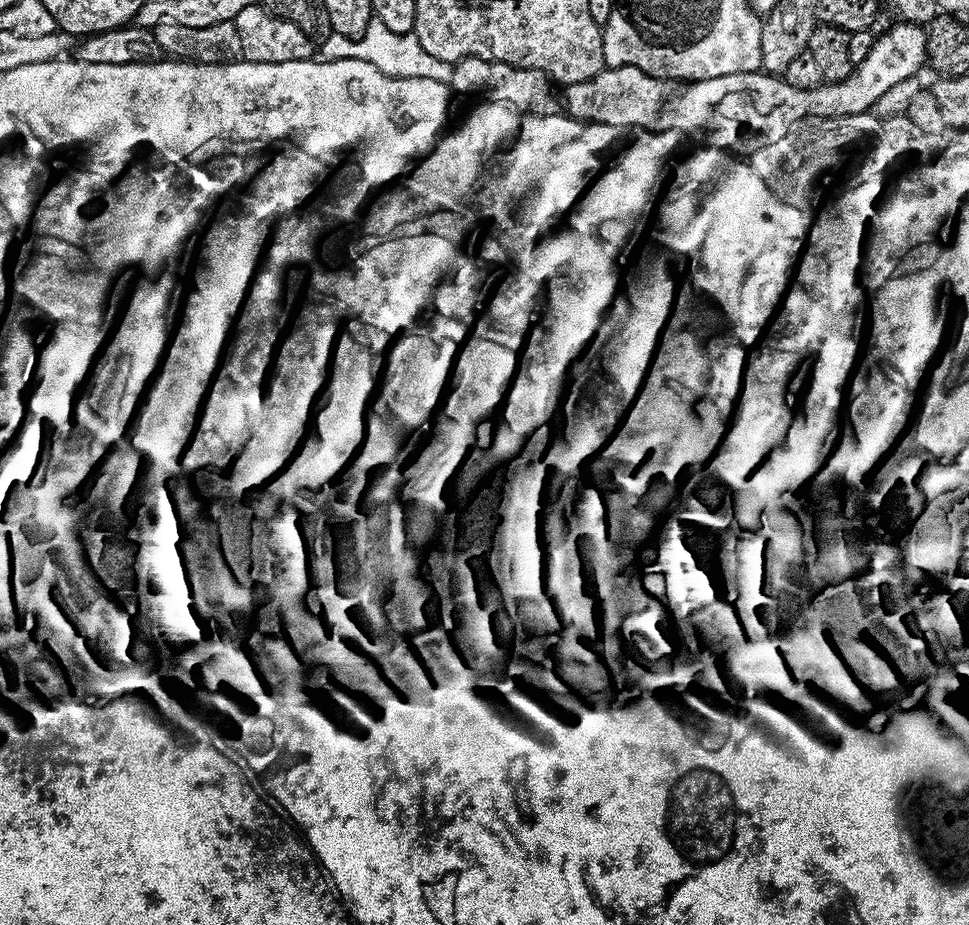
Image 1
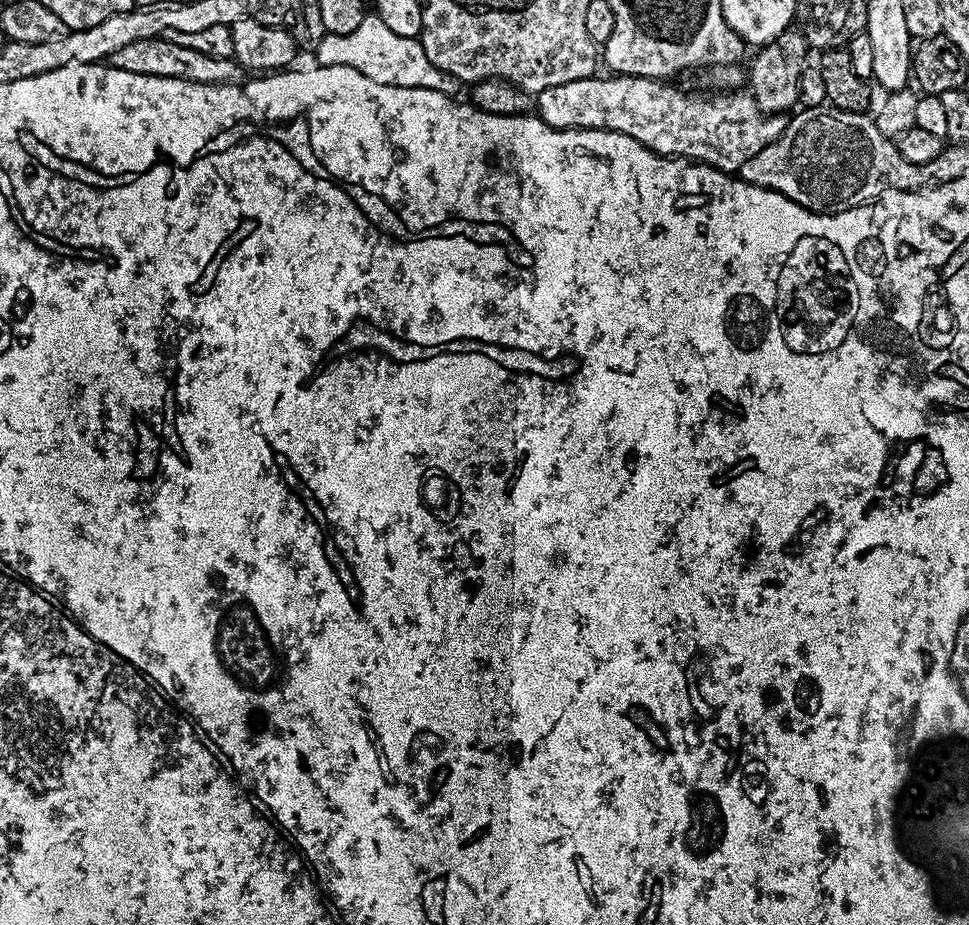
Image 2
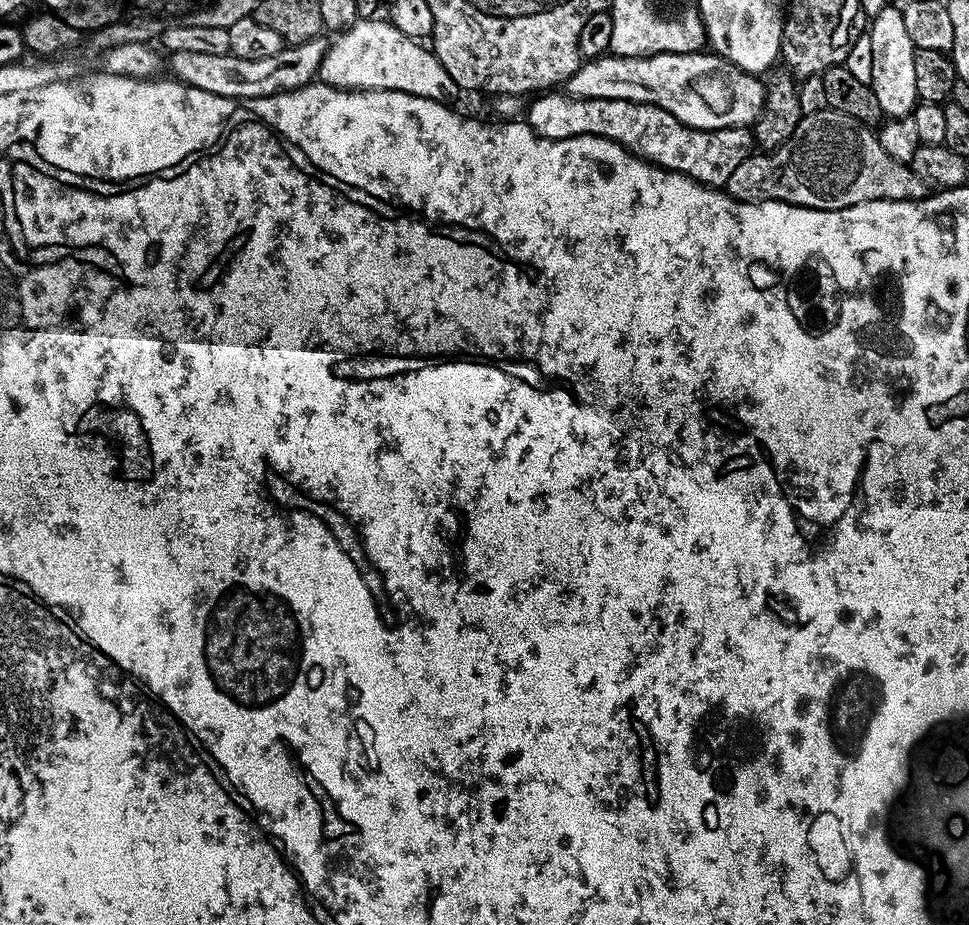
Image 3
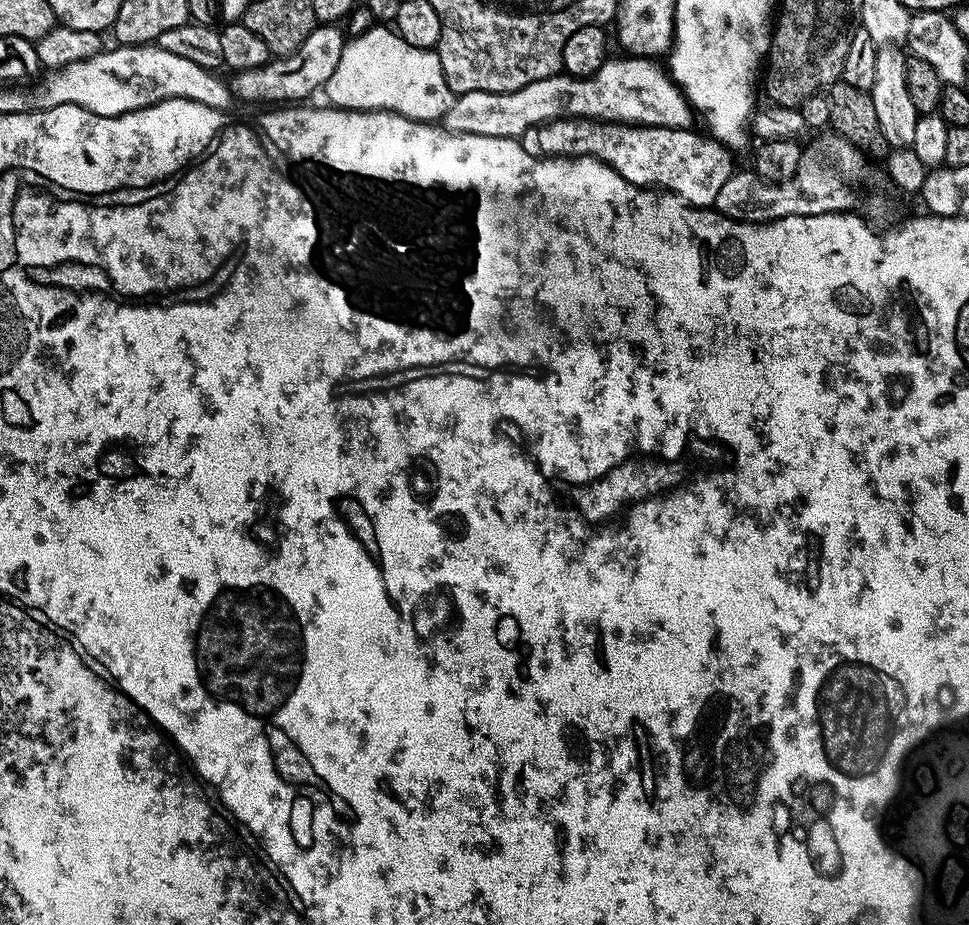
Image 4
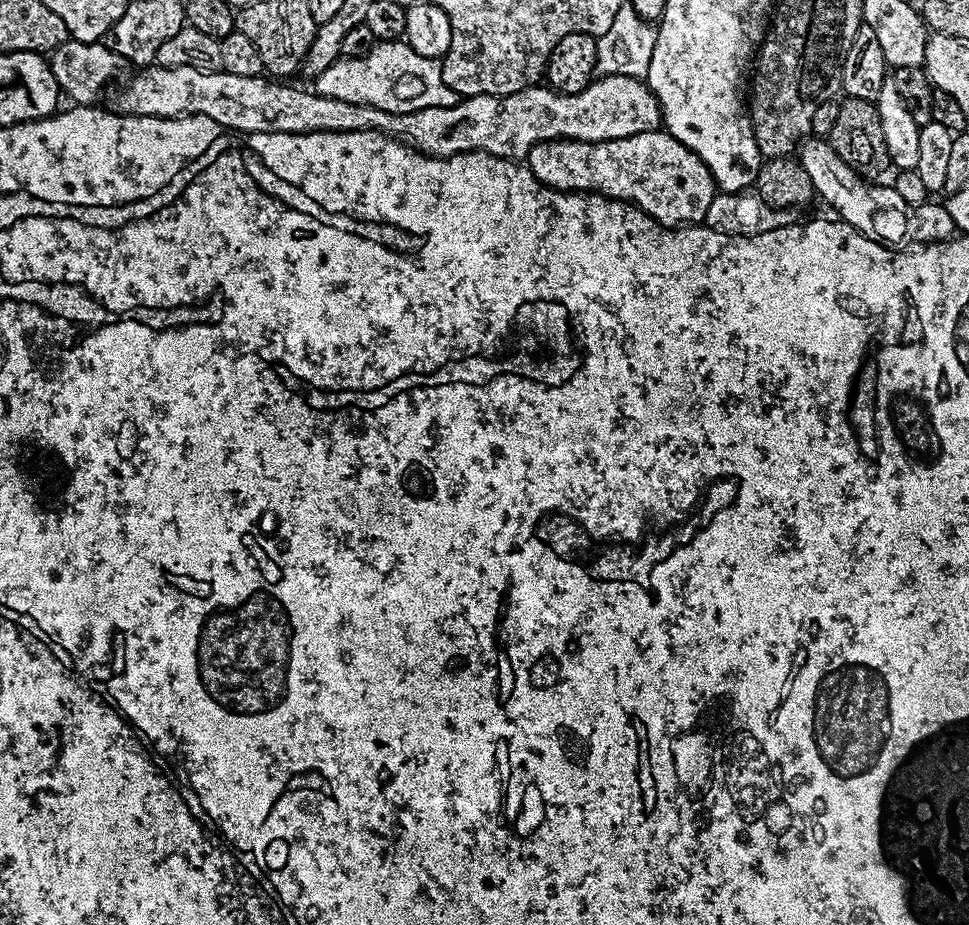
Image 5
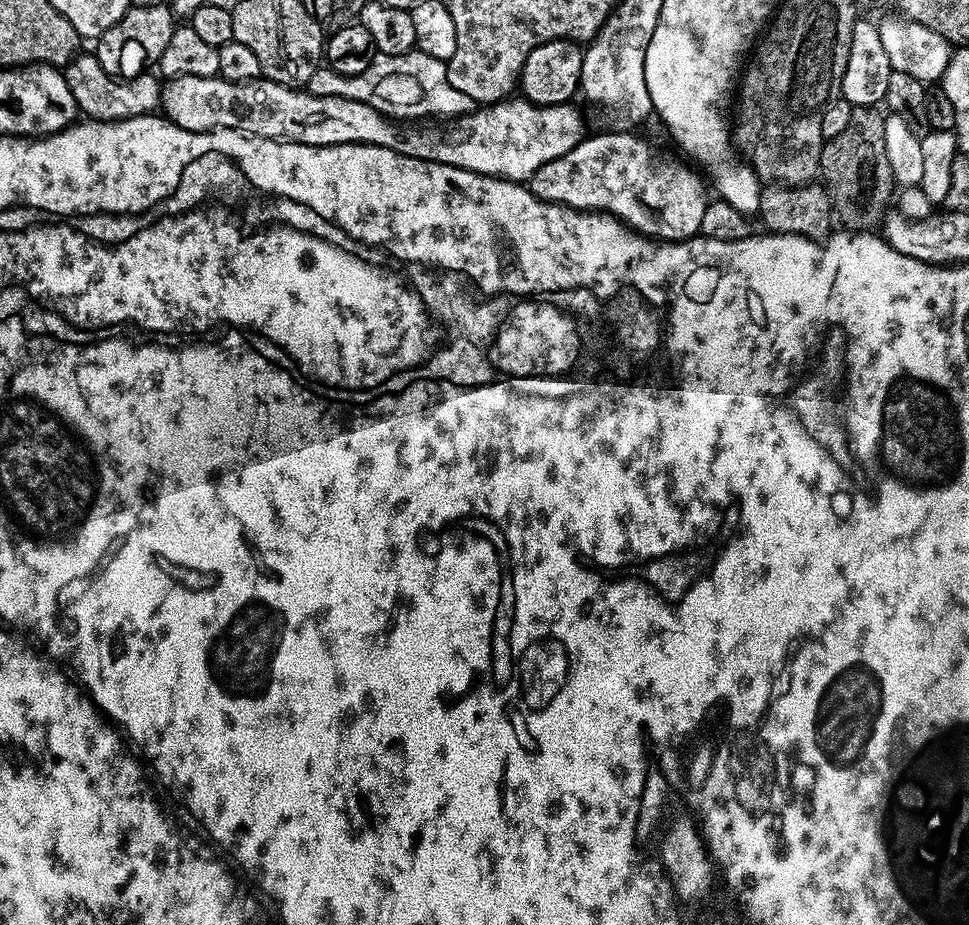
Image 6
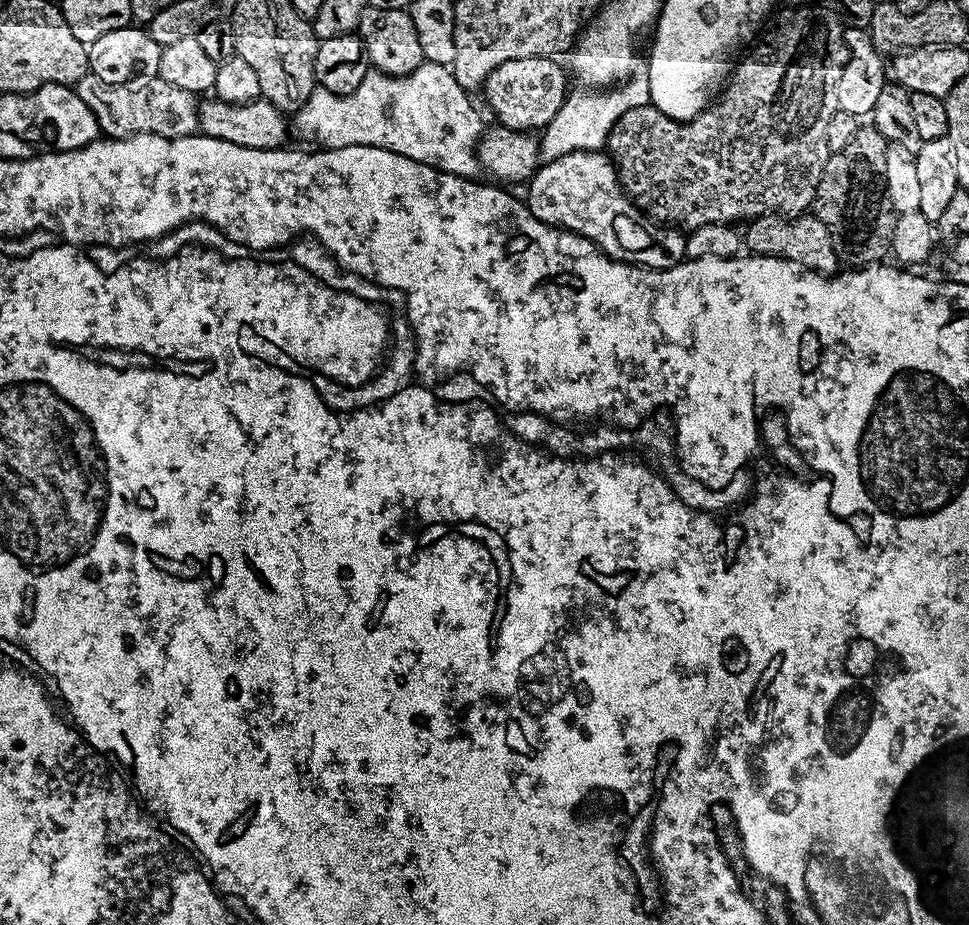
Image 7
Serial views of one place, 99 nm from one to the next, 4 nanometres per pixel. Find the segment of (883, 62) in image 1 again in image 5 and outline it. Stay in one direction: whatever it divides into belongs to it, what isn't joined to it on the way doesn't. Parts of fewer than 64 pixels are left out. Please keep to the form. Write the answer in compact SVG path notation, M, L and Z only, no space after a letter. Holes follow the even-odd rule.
M667 130L613 140L538 142L527 154L526 167L548 188L557 188L559 192L591 190L626 200L669 226L692 226L703 221L718 191L706 162Z

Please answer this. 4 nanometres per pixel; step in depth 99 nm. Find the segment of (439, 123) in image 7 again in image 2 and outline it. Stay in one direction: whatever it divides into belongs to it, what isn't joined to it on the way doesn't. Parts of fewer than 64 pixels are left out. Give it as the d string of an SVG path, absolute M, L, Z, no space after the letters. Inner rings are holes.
M374 14L365 15L362 26L350 34L326 34L314 50L314 56L317 65L350 66L366 74L366 78L374 78L374 82L390 86L425 88L449 94L458 88L458 82L451 74L438 70L438 66L426 58L426 50L422 50L419 39L411 40L402 38L402 34L394 34L394 30L389 30L382 18Z

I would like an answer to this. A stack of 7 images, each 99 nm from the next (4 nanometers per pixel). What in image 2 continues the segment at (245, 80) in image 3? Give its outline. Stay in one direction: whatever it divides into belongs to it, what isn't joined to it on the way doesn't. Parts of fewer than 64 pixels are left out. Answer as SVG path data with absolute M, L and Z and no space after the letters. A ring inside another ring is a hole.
M163 36L141 38L138 42L129 42L126 46L114 50L107 63L118 70L126 70L129 74L146 74L154 78L182 78L190 82L203 84L238 84L245 79L246 70L233 58L214 58L210 54L201 54L198 50L189 50L186 46L178 46L178 42L170 42Z

